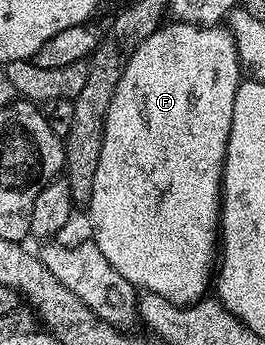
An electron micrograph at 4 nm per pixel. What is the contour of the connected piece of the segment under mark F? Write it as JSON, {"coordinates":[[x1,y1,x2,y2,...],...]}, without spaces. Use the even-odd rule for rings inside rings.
{"coordinates":[[169,22,161,25,156,32,130,57,126,69,122,73,122,81,118,81,118,89,114,89,114,97,110,101,110,109,106,113,106,125,102,137,102,157,98,157,98,173,94,173,94,189,87,203,87,210,92,210,92,235,100,258,110,261,122,277,133,287,144,293,161,295,171,303,195,305,205,298,204,290,209,290,214,279,214,264,218,259,218,228,220,225,220,193,224,178,224,158,228,152,232,118,234,117,234,97,242,82,240,58,236,48,236,38,227,26,215,25,199,27,193,23]]}

